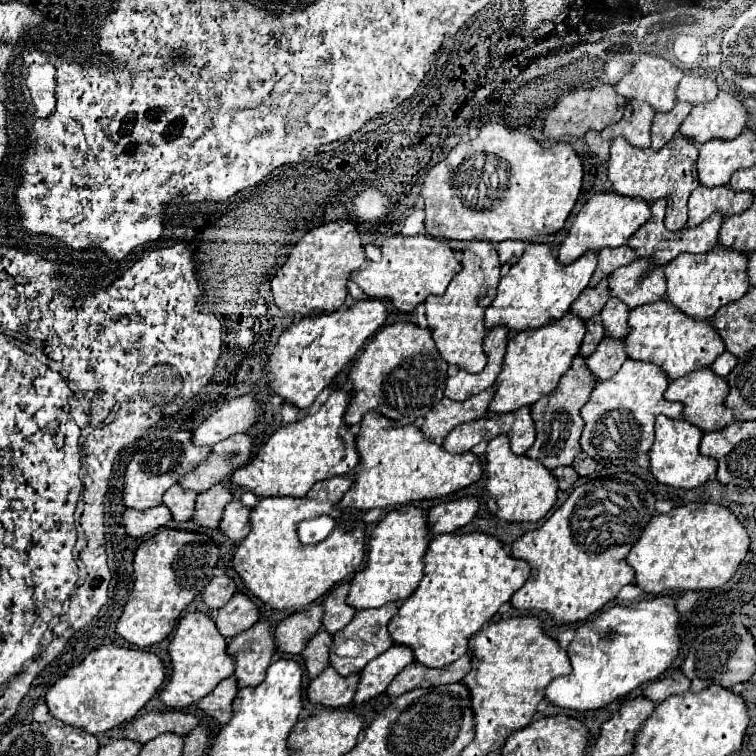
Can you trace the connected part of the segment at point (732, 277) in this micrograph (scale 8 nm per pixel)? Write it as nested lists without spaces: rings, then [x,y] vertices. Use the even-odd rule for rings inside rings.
[[[714,248],[708,254],[680,254],[666,268],[666,300],[696,320],[708,320],[716,314],[718,308],[736,302],[738,296],[744,296],[748,286],[746,276],[748,258],[736,250]]]

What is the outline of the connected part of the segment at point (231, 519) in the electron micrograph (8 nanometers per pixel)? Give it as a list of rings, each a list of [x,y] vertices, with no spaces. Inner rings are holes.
[[[232,500],[220,520],[220,530],[226,538],[230,538],[232,542],[240,542],[248,532],[250,532],[250,524],[248,524],[248,516],[250,516],[250,508],[244,508],[242,502]]]

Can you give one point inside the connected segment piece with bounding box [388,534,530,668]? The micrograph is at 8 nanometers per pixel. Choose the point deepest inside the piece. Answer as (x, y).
(467, 578)

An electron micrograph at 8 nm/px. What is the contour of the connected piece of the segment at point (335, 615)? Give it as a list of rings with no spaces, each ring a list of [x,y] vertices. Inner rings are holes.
[[[348,582],[346,584],[340,584],[336,586],[322,602],[324,606],[324,616],[322,616],[322,628],[328,632],[328,634],[334,634],[338,632],[340,628],[344,628],[352,616],[356,614],[356,610],[352,610],[348,604],[346,604],[346,596],[348,596]]]

